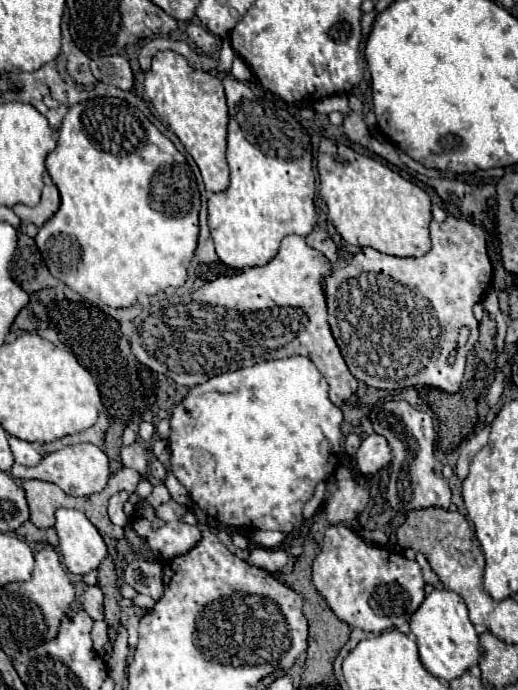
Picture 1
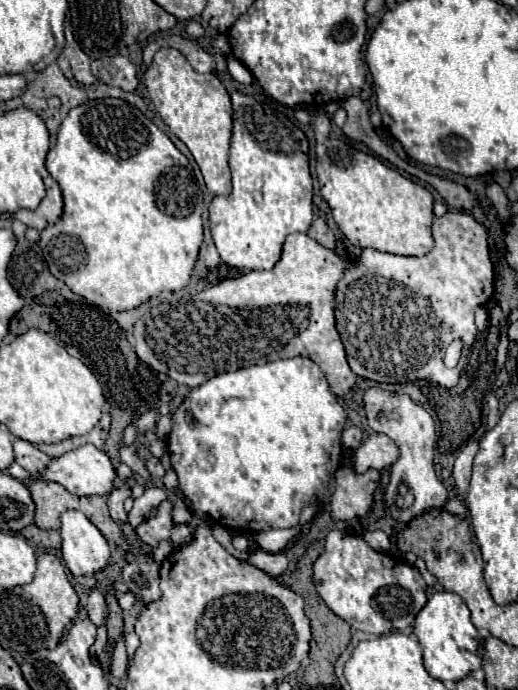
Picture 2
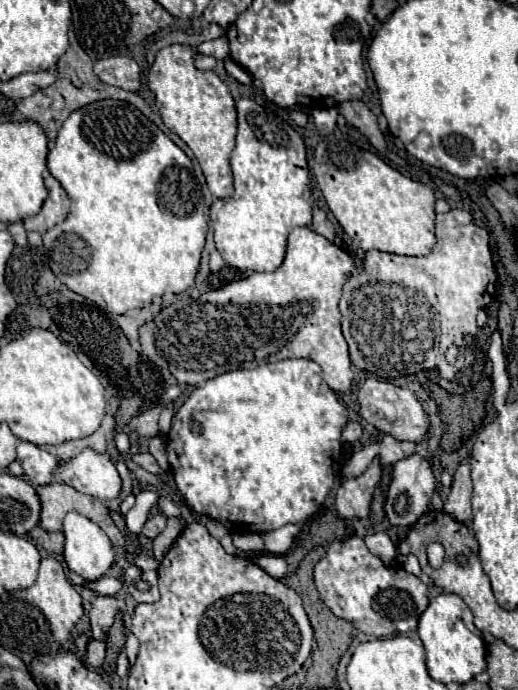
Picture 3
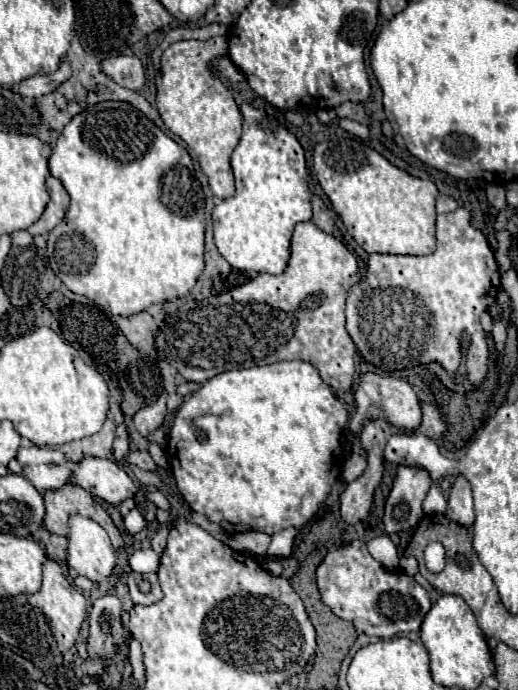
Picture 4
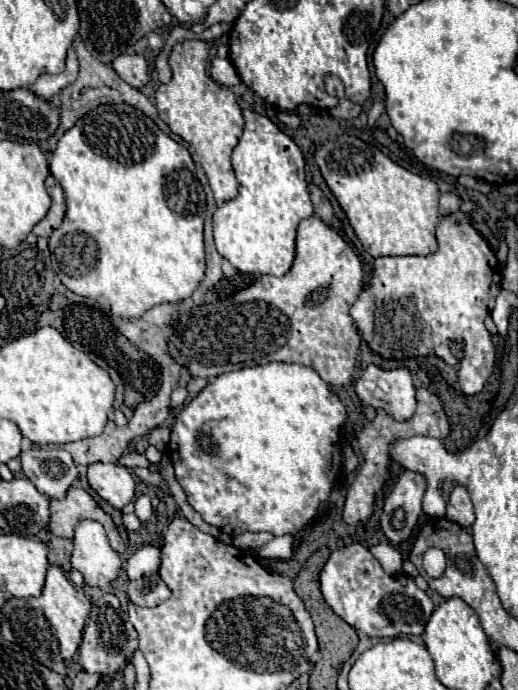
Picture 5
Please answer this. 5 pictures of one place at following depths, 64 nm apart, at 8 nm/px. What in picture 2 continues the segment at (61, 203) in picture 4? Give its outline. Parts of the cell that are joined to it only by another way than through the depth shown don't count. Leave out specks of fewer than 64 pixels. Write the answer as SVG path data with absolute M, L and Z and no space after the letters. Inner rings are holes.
M50 174L44 176L44 184L46 184L46 196L42 198L40 206L36 210L18 210L14 214L16 220L22 220L26 226L32 228L46 228L48 224L58 222L60 214L62 214L62 194L60 194L60 186L50 178Z

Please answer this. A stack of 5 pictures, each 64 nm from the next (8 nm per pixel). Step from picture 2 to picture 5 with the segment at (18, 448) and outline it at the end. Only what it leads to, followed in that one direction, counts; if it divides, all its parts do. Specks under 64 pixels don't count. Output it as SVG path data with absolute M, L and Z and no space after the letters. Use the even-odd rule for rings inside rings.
M30 448L20 454L20 462L24 476L50 498L64 498L68 486L78 478L72 456L62 448Z

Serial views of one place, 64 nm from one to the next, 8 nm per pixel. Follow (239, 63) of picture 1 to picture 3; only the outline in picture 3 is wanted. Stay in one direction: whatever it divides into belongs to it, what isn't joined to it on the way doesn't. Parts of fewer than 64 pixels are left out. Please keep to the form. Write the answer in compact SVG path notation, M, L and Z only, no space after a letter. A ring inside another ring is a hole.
M226 58L226 60L224 60L224 68L226 68L226 72L228 72L234 80L238 80L240 84L252 84L250 74L248 74L240 64L232 62L232 58Z

